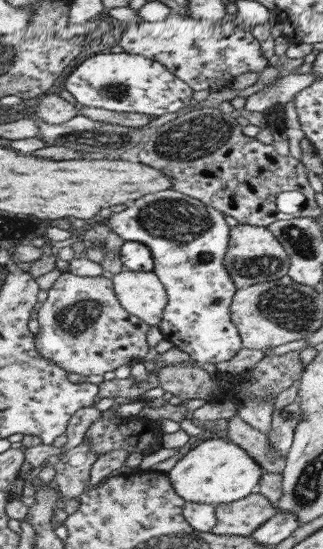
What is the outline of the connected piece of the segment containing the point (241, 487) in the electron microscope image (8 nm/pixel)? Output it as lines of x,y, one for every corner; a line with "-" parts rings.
212,437
183,455
168,473
175,494
185,502
210,503
212,505
232,503
257,491
264,470
244,448
225,437

